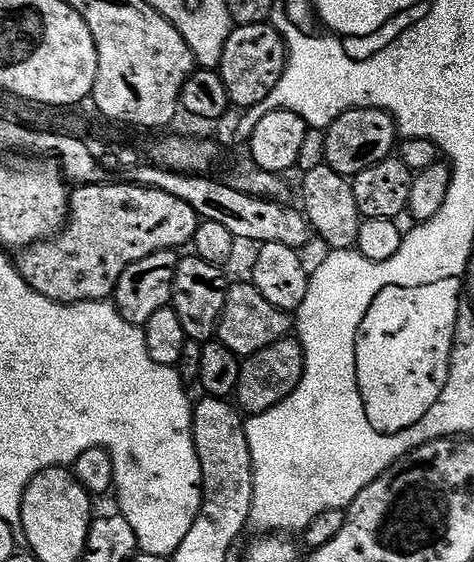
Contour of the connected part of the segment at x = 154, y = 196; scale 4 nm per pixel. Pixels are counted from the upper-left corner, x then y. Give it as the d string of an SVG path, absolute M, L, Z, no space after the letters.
M98 183L96 185L83 185L72 190L69 199L69 215L67 224L62 228L61 232L56 234L52 239L46 239L30 245L24 250L19 257L19 268L25 282L35 291L39 291L39 295L47 295L47 299L58 301L64 305L74 305L75 303L83 303L84 301L107 301L116 294L117 284L123 275L123 271L127 271L127 267L131 267L131 263L139 263L139 259L147 259L147 255L155 255L164 249L174 251L180 250L180 245L188 246L193 240L195 231L199 224L197 213L191 207L187 207L187 203L183 203L183 199L175 199L175 195L167 195L167 191L159 191L158 189L147 189L144 185L134 185L132 183L124 183L125 185L105 185L106 183Z

